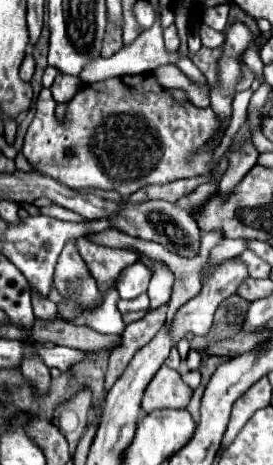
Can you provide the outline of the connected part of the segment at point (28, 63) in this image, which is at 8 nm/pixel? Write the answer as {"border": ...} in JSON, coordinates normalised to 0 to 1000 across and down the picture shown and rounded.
{"border":[[[103,110],[95,123],[88,123],[88,131],[81,131],[81,140],[73,140],[73,166],[81,166],[88,174],[110,174],[117,157],[125,157],[125,123],[117,123],[117,114]]]}

